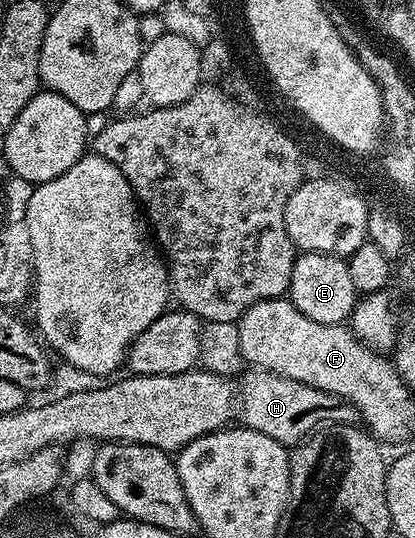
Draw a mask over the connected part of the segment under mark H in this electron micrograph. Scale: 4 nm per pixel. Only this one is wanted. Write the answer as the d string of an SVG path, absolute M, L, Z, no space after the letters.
M254 368L244 369L243 379L237 382L237 418L251 430L273 436L283 446L294 448L320 425L319 410L331 410L340 405L335 394L321 392L301 380L289 380L280 374Z

